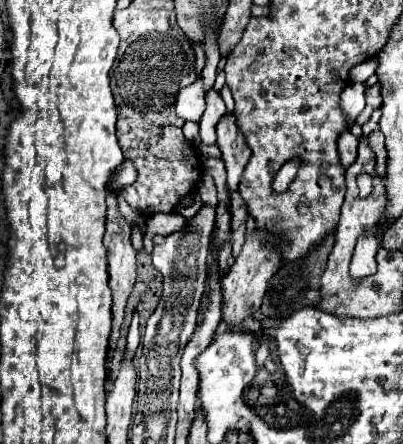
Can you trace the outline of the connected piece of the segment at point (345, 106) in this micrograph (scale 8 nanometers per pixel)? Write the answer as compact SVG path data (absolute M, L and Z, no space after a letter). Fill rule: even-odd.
M349 83L341 95L341 111L347 117L347 127L351 127L357 119L357 115L365 107L365 85L363 83Z

